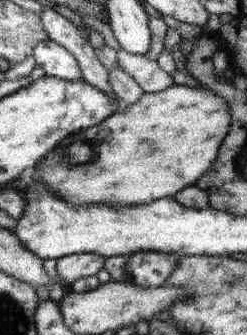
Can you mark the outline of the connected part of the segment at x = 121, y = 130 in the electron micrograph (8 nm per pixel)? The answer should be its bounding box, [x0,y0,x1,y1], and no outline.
[32,83,231,205]

